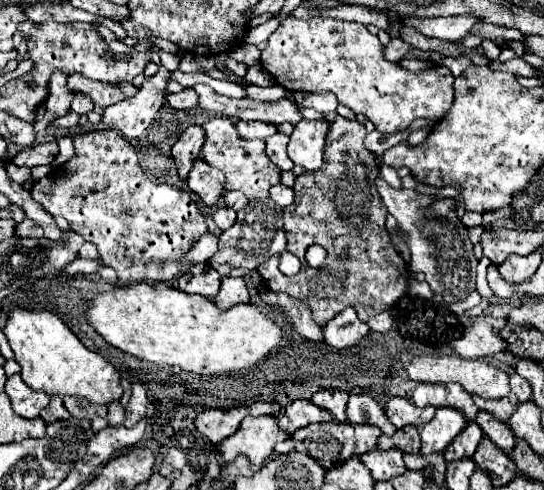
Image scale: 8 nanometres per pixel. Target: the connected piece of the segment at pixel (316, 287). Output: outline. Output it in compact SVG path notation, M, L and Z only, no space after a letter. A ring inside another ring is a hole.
M336 117L336 121L330 125L328 141L324 147L324 165L318 171L306 171L302 173L296 183L296 199L290 207L284 209L284 227L288 229L288 251L294 253L300 261L302 267L298 275L286 277L280 273L280 255L272 255L268 261L258 265L258 271L270 291L286 291L292 297L298 297L300 301L306 301L308 307L312 309L312 315L318 325L326 325L336 313L340 313L346 307L354 307L360 321L368 321L370 317L390 309L408 289L408 265L396 251L396 247L390 241L390 235L386 231L386 215L388 209L384 207L380 193L374 185L374 177L380 175L380 159L366 149L364 145L366 129L358 121L348 121L344 117ZM310 245L322 245L328 251L328 263L336 267L338 273L318 273L318 269L308 267L304 261L304 253Z

